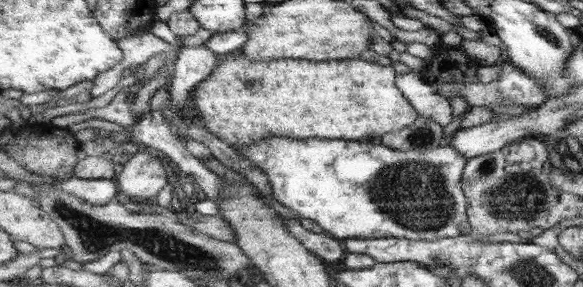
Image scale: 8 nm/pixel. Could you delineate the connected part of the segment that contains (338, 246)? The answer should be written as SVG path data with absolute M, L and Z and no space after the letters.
M286 219L286 228L292 232L292 235L305 244L314 255L318 255L326 262L342 261L347 253L343 241L329 236L326 232L314 233L314 231L308 231L306 227L302 227L300 220Z

